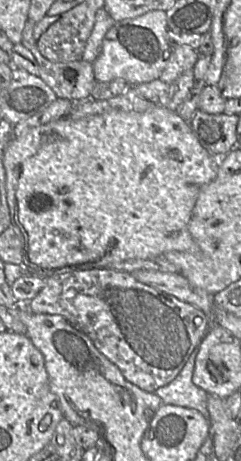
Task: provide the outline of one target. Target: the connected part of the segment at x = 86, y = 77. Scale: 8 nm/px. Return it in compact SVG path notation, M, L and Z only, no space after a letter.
M28 19L21 43L32 52L38 66L39 77L56 93L58 98L79 101L90 98L96 84L93 62L75 60L70 62L52 62L45 58L37 48L33 35L36 22Z

